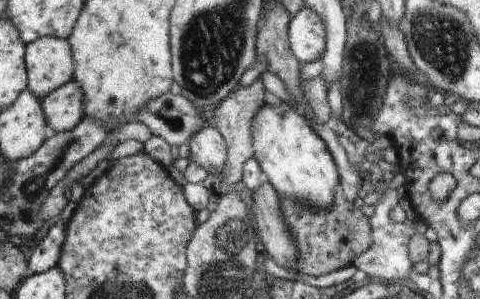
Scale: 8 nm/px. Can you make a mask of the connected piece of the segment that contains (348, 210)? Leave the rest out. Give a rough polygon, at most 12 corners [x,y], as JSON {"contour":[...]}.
{"contour":[[341,186],[329,208],[281,198],[292,270],[325,276],[371,246]]}

